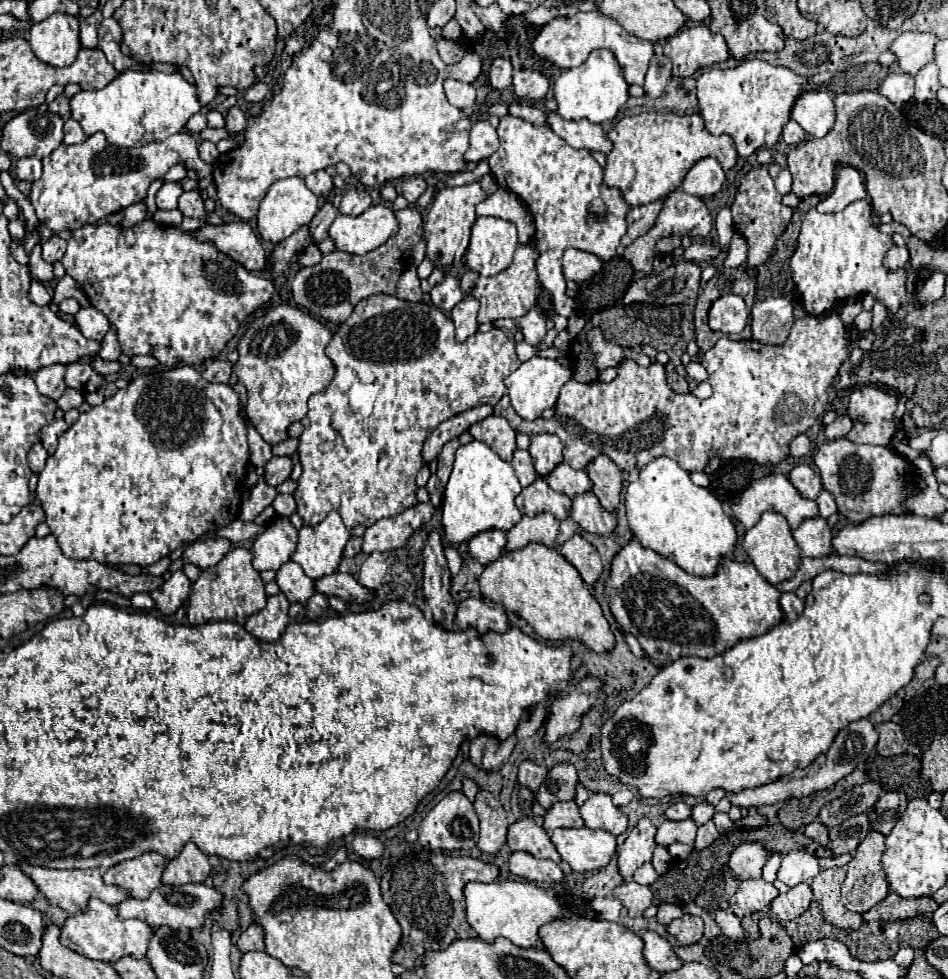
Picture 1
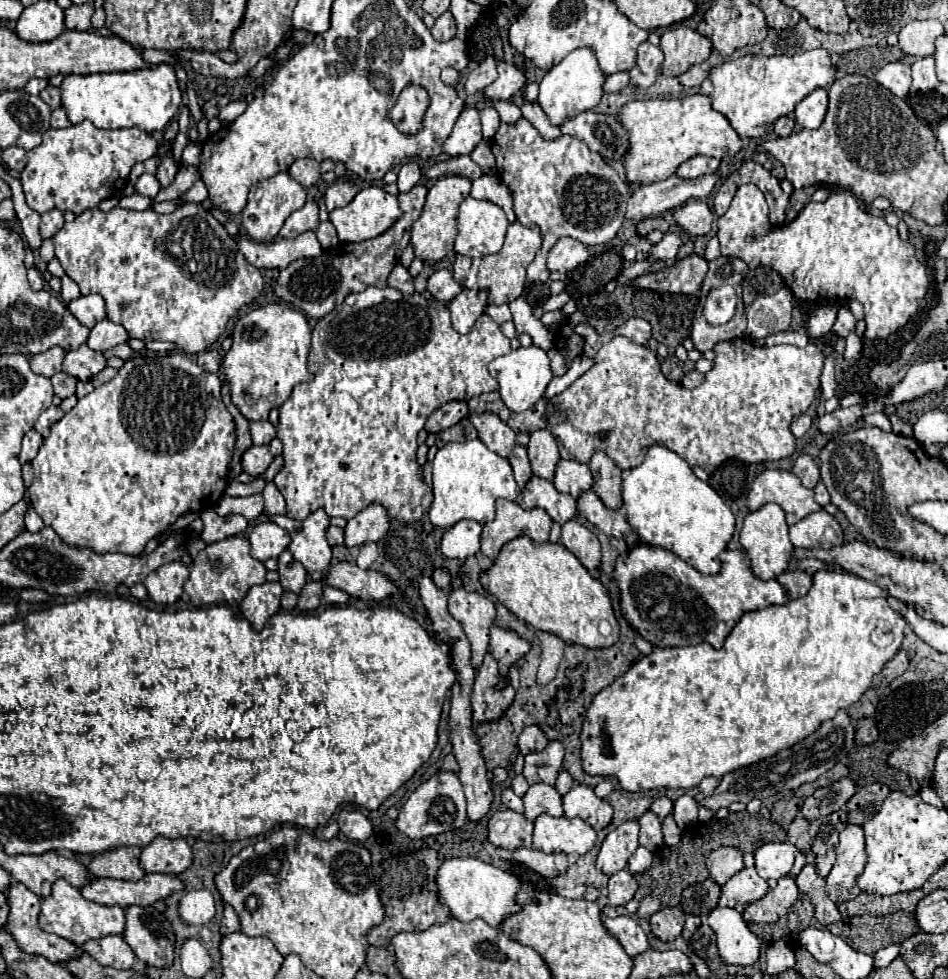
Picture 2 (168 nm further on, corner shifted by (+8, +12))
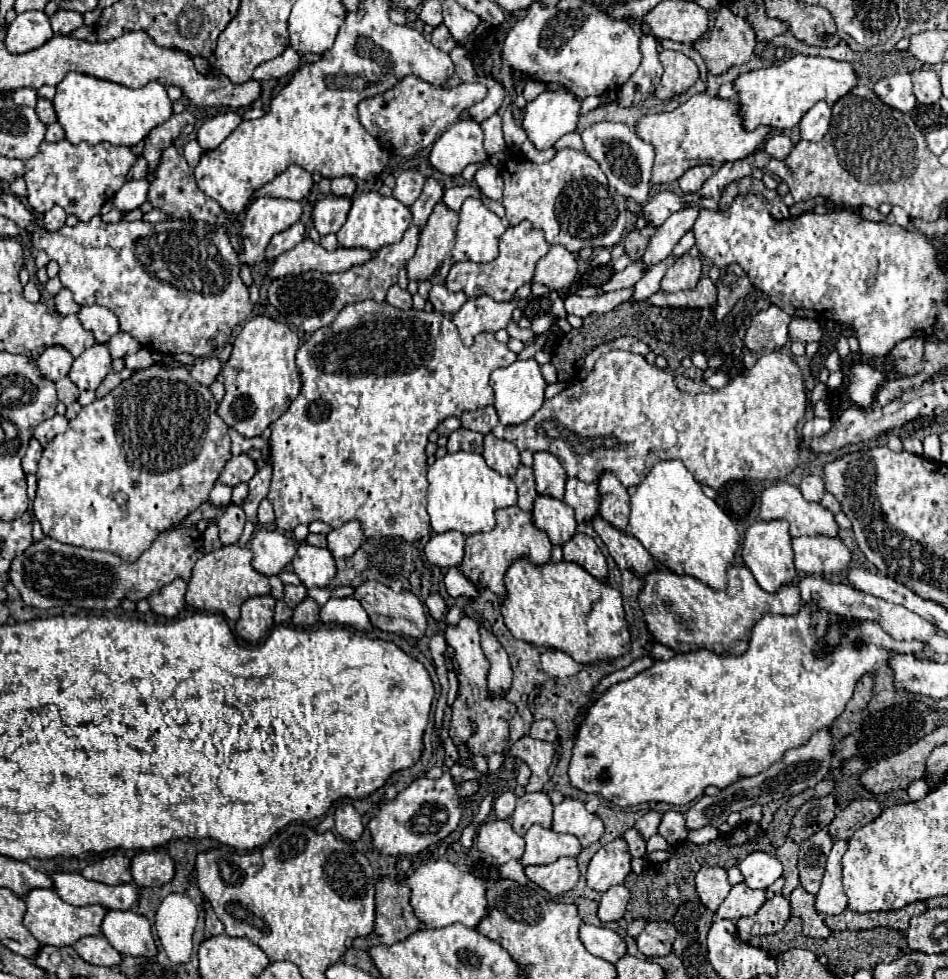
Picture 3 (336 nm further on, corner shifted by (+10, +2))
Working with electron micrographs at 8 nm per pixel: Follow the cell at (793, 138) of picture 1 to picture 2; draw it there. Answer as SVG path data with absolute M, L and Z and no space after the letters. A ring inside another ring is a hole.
M783 116L783 118L779 118L779 120L773 124L773 130L775 130L777 136L785 138L785 136L789 136L789 134L793 132L793 126L795 126L793 116Z

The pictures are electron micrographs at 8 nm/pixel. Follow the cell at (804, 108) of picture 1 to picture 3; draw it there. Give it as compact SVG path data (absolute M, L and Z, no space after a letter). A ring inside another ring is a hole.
M817 102L799 122L801 138L809 142L819 142L827 134L829 122L831 122L831 108L825 102Z

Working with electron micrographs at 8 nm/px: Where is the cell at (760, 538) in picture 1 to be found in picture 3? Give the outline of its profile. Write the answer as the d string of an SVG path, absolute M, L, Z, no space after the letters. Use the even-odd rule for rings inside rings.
M771 520L771 522L755 522L747 528L741 548L745 566L755 576L757 584L765 592L775 592L781 586L793 582L797 578L797 570L793 566L793 548L789 536L789 524L785 520Z

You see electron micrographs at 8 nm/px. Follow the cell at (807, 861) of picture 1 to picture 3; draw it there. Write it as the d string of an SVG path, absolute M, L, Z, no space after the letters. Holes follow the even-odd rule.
M751 852L741 864L741 874L745 876L745 882L749 888L767 890L777 878L783 874L783 864L767 852Z

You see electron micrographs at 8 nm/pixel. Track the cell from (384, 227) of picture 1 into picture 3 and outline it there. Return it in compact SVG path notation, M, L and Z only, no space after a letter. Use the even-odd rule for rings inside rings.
M367 192L353 200L353 206L349 210L347 222L337 232L337 240L341 248L367 248L367 250L379 250L381 246L399 242L403 232L411 224L411 212L407 206L403 206L395 198L385 198L379 192Z

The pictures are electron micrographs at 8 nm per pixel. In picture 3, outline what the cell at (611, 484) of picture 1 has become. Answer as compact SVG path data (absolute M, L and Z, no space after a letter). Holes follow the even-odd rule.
M603 472L599 476L599 514L617 530L625 530L629 520L629 494L627 488L611 474Z

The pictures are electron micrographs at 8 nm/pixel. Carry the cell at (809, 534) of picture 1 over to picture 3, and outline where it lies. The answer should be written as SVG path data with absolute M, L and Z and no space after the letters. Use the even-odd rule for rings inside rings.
M831 536L793 538L793 552L797 570L819 576L835 576L845 570L851 560L849 548Z

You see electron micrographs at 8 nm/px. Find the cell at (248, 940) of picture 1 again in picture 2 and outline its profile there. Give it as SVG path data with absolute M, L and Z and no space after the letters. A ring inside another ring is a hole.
M223 906L223 918L221 918L221 924L219 924L219 930L221 934L231 934L231 932L239 932L239 916L235 914L235 910L231 906Z

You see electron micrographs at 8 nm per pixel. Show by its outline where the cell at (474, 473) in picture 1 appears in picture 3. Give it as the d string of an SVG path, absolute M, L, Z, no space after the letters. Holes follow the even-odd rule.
M455 452L443 458L437 458L427 474L427 512L431 518L433 532L459 530L463 534L489 532L495 526L495 510L513 506L517 502L517 488L509 476L499 474L489 468L481 454Z

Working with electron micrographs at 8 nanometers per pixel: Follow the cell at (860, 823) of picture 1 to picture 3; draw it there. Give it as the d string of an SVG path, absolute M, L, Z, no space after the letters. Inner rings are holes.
M825 828L815 832L811 838L807 838L801 844L799 878L801 878L801 886L805 886L805 890L809 890L809 894L817 894L821 888L825 862L831 852L831 846L833 846L833 840Z

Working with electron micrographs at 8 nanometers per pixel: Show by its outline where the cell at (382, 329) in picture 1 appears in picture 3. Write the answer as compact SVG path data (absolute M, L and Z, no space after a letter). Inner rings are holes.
M363 300L357 304L345 306L339 316L333 320L333 324L317 330L315 334L309 336L309 340L297 350L297 366L301 370L301 394L291 402L289 410L279 416L269 428L271 428L271 446L273 446L273 478L271 478L271 488L267 494L267 500L275 508L275 524L281 530L295 530L299 524L311 524L315 520L321 520L329 524L331 528L341 528L349 520L359 520L363 524L365 536L367 538L381 538L381 536L397 536L407 542L421 540L431 532L429 526L429 516L427 516L427 456L425 456L425 446L427 446L427 436L437 428L439 422L443 422L449 416L461 416L467 410L477 410L481 406L493 404L493 388L489 386L489 374L499 368L499 366L509 366L517 360L517 354L507 348L507 344L499 342L493 332L481 332L475 338L475 344L467 348L459 334L455 324L451 322L449 316L441 312L425 312L425 310L399 310L393 308L387 302L373 302L373 300Z

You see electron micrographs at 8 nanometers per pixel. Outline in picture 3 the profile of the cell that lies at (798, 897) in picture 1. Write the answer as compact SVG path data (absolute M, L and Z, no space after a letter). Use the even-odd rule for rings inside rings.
M775 894L757 910L755 916L737 920L737 934L743 942L747 942L751 936L757 934L775 934L783 930L789 916L791 916L789 900L783 894Z

